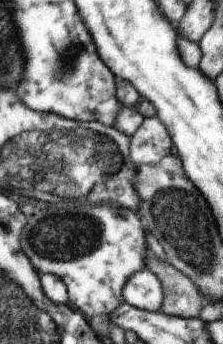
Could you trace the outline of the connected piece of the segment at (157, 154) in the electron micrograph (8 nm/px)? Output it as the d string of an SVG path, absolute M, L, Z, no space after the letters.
M156 116L143 118L141 125L131 135L129 155L135 165L157 165L167 153L175 153L165 125Z

